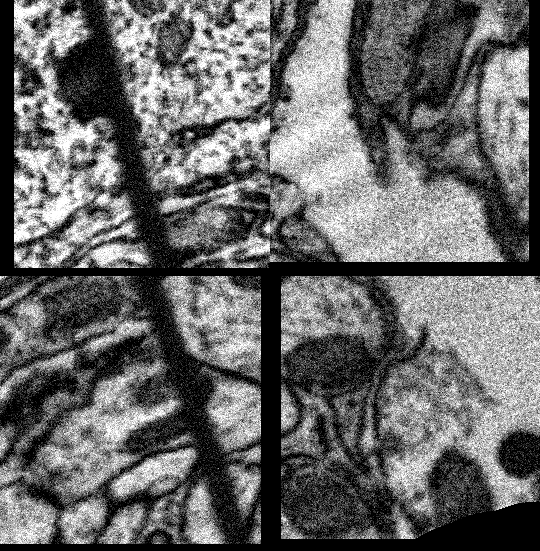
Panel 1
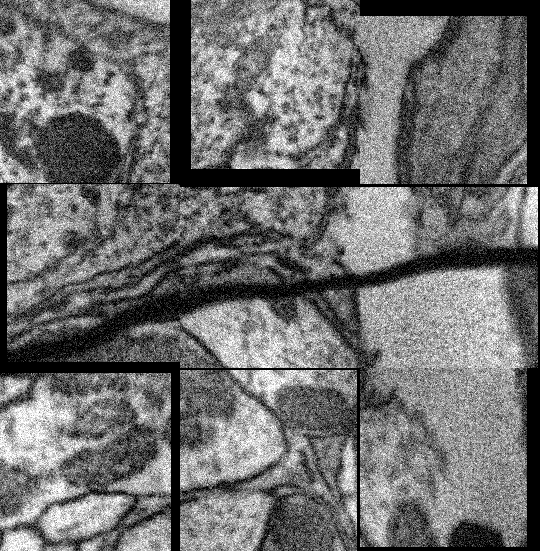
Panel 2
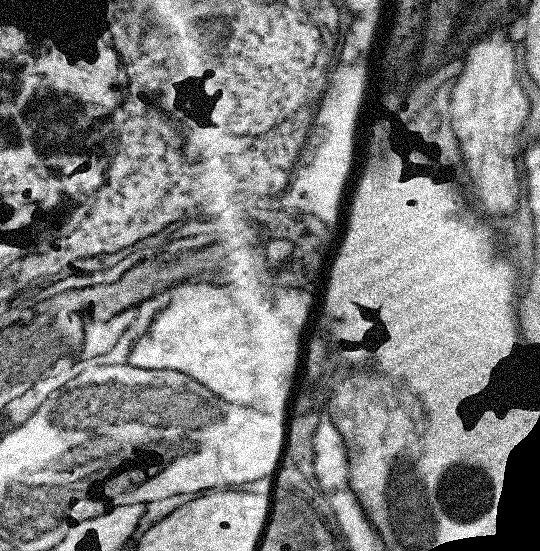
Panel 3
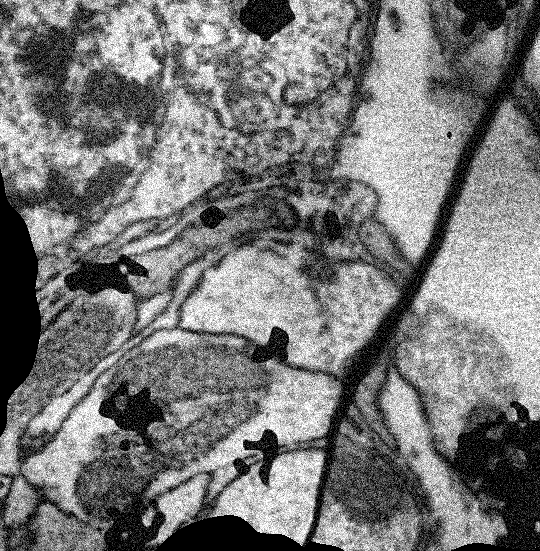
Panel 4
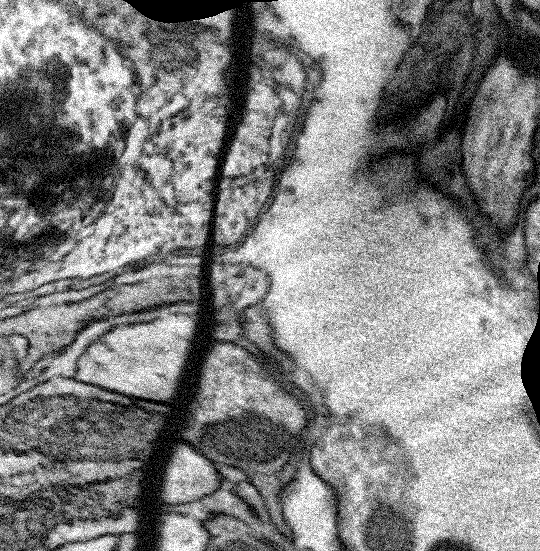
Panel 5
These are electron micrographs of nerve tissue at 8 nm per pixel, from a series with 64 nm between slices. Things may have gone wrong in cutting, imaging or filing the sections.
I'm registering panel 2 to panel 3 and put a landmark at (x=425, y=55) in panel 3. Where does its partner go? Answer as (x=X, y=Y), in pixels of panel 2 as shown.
(x=494, y=137)

